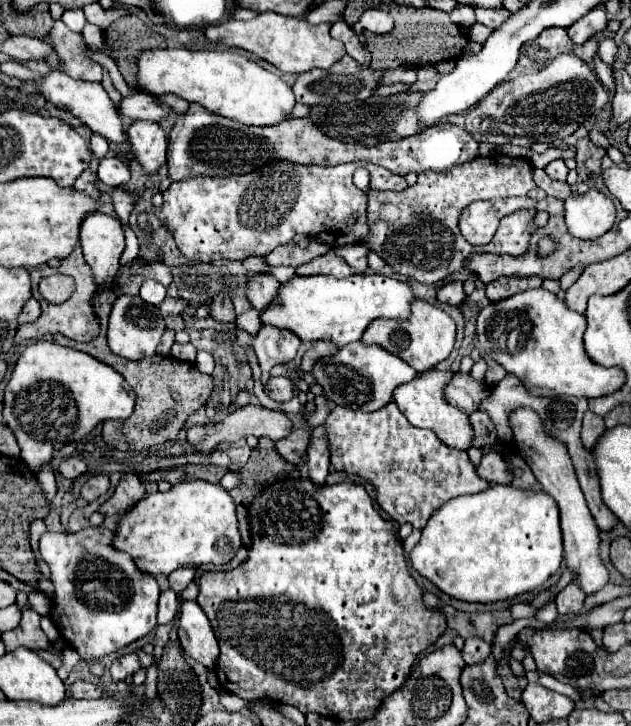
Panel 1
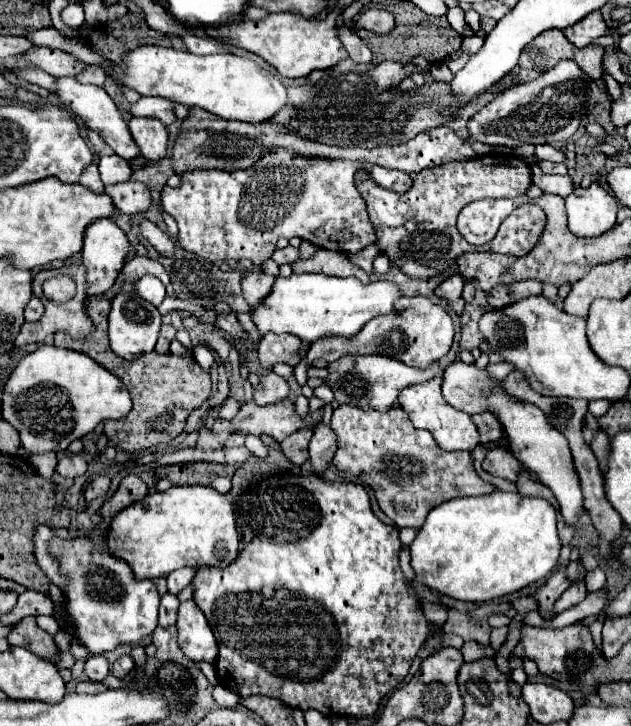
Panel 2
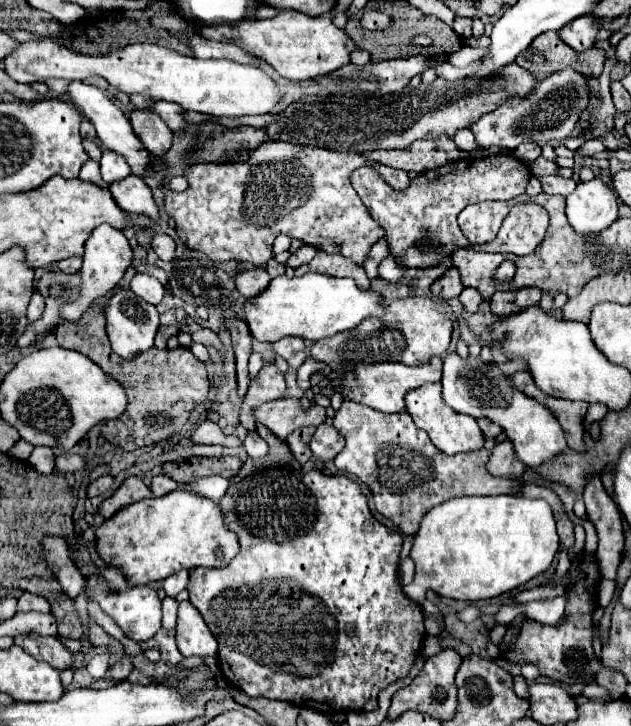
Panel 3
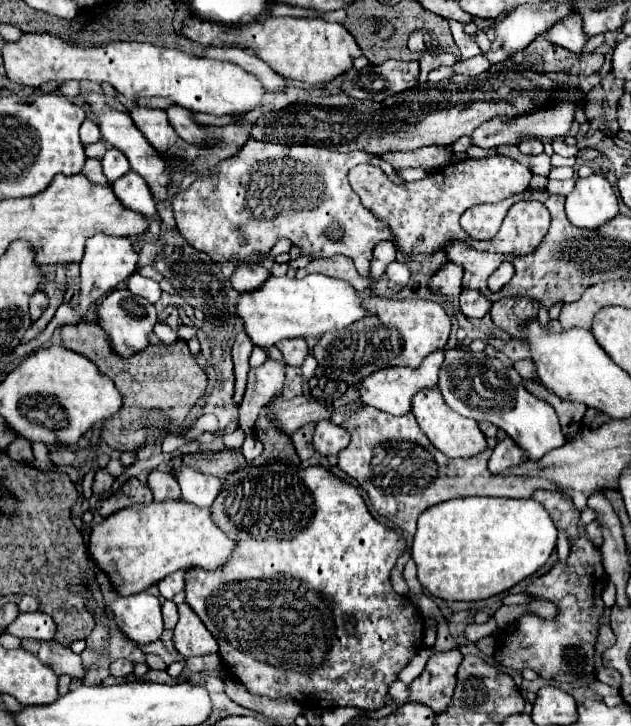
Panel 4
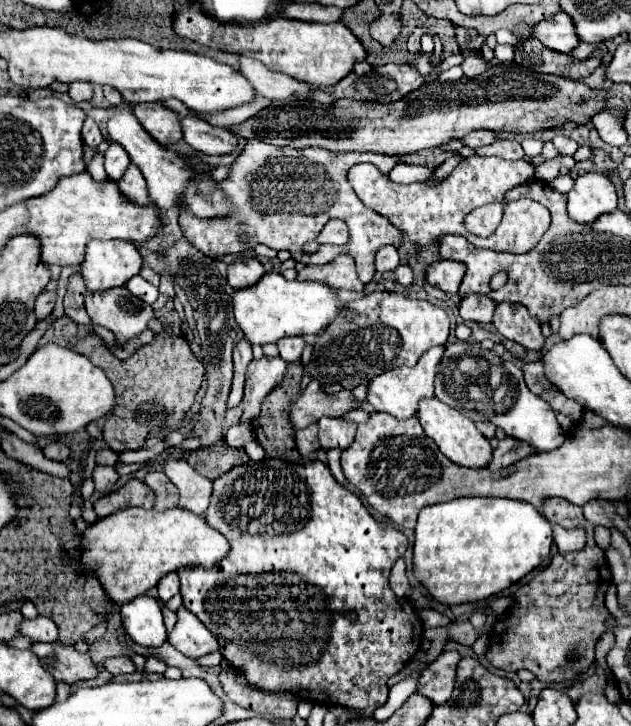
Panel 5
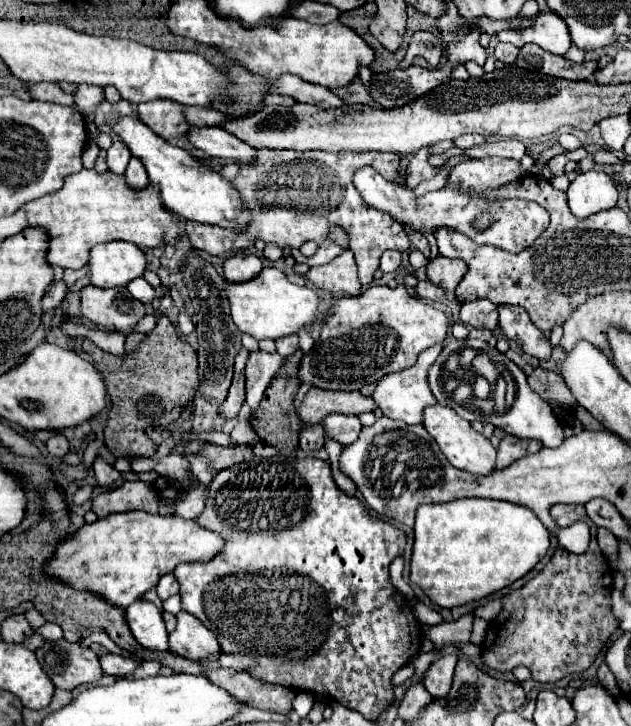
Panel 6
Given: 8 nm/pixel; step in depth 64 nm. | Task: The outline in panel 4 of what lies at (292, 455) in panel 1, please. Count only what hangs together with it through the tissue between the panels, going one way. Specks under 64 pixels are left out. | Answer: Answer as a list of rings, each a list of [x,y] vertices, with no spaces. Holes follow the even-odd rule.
[[[306,424],[304,428],[300,428],[298,432],[292,434],[292,442],[294,442],[294,446],[296,446],[296,452],[298,452],[300,460],[312,458],[312,454],[314,454],[312,436],[314,436],[314,424]]]

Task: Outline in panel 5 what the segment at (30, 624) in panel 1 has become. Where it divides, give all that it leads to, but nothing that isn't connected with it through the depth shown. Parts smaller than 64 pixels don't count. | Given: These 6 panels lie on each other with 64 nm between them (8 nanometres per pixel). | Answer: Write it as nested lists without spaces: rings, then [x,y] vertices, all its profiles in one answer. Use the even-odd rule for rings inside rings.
[[[34,644],[30,648],[44,670],[48,670],[56,682],[76,684],[80,680],[92,680],[98,676],[98,666],[92,662],[88,652],[78,652],[74,646],[66,644]]]

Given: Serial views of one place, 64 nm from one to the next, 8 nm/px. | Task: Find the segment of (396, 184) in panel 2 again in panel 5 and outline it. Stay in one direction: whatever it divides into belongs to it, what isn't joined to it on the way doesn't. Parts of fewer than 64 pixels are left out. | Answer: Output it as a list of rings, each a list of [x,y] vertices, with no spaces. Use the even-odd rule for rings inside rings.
[[[248,140],[246,148],[238,154],[230,168],[230,176],[220,182],[226,198],[234,204],[234,214],[226,218],[200,220],[186,210],[180,210],[180,226],[186,240],[200,252],[212,258],[222,258],[228,254],[240,256],[258,244],[266,244],[274,250],[290,250],[292,258],[302,264],[328,264],[340,252],[348,252],[356,260],[360,282],[368,284],[374,276],[376,252],[382,246],[402,246],[404,238],[398,228],[390,224],[388,218],[366,208],[356,192],[348,184],[348,170],[360,162],[374,164],[380,172],[390,174],[390,170],[400,162],[394,156],[376,152],[328,152],[322,148],[276,148],[264,144],[262,140]],[[330,218],[344,220],[350,232],[350,242],[346,246],[324,244],[312,256],[302,252],[308,240],[314,240]]]

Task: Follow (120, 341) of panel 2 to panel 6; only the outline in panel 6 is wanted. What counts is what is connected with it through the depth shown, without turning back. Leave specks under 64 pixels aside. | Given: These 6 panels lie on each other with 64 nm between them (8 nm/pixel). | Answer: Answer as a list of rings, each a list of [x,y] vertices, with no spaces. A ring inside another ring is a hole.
[[[92,284],[80,290],[80,310],[86,320],[112,332],[132,332],[146,316],[144,304],[134,300],[126,288],[96,288]]]

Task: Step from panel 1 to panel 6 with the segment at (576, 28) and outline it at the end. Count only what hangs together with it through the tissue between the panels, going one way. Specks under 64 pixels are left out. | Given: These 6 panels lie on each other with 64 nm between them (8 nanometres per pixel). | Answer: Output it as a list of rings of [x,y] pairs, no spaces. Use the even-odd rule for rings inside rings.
[[[540,12],[534,16],[532,24],[524,30],[502,30],[496,34],[500,42],[510,42],[518,48],[524,44],[538,44],[546,52],[564,56],[572,46],[568,26],[564,20],[552,12]]]

